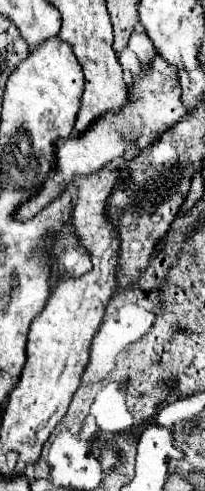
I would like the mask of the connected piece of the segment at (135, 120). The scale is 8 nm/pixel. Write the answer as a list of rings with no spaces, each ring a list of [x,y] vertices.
[[[157,56],[153,64],[141,72],[139,80],[135,80],[135,86],[129,94],[129,104],[117,116],[105,116],[105,120],[101,120],[101,124],[97,124],[97,128],[93,128],[93,132],[89,132],[85,140],[77,140],[75,136],[71,136],[69,140],[61,140],[61,144],[57,144],[59,166],[55,168],[53,176],[49,176],[41,192],[17,210],[17,220],[27,220],[41,212],[41,208],[53,202],[53,198],[57,198],[65,186],[71,186],[75,174],[97,172],[101,164],[109,164],[109,160],[121,160],[125,152],[125,142],[137,142],[139,134],[151,136],[153,132],[163,132],[165,126],[177,124],[177,120],[185,116],[187,112],[185,104],[181,102],[181,86],[177,84],[177,72],[173,72],[173,68]]]

